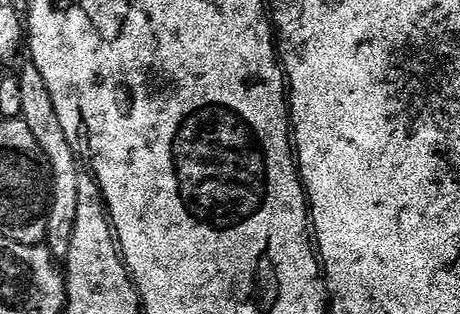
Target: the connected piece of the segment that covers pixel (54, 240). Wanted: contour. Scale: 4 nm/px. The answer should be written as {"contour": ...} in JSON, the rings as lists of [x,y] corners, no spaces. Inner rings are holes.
{"contour":[[[33,64],[26,65],[24,71],[18,74],[22,90],[22,110],[20,118],[34,132],[34,140],[38,140],[38,148],[46,152],[48,167],[52,170],[52,205],[48,207],[48,236],[46,245],[57,260],[67,259],[70,252],[70,244],[74,240],[74,224],[78,220],[78,168],[76,157],[70,148],[70,140],[66,140],[66,131],[62,129],[62,120],[58,120],[58,112],[54,110],[54,100],[50,96],[50,88],[46,88],[46,80],[42,78],[42,72]]]}

